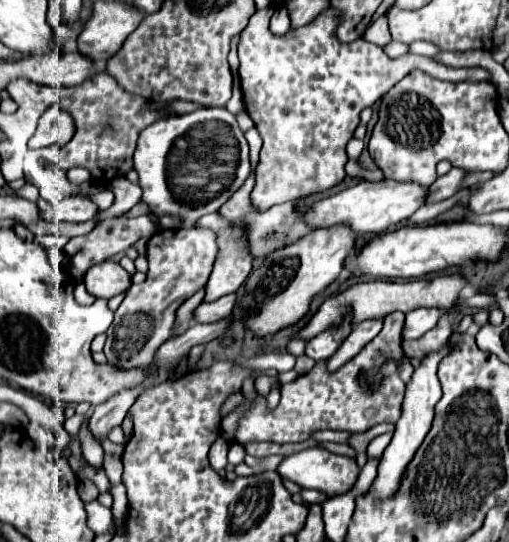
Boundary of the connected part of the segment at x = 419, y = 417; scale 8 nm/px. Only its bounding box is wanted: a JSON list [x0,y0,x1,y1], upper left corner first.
[370,341,454,497]

